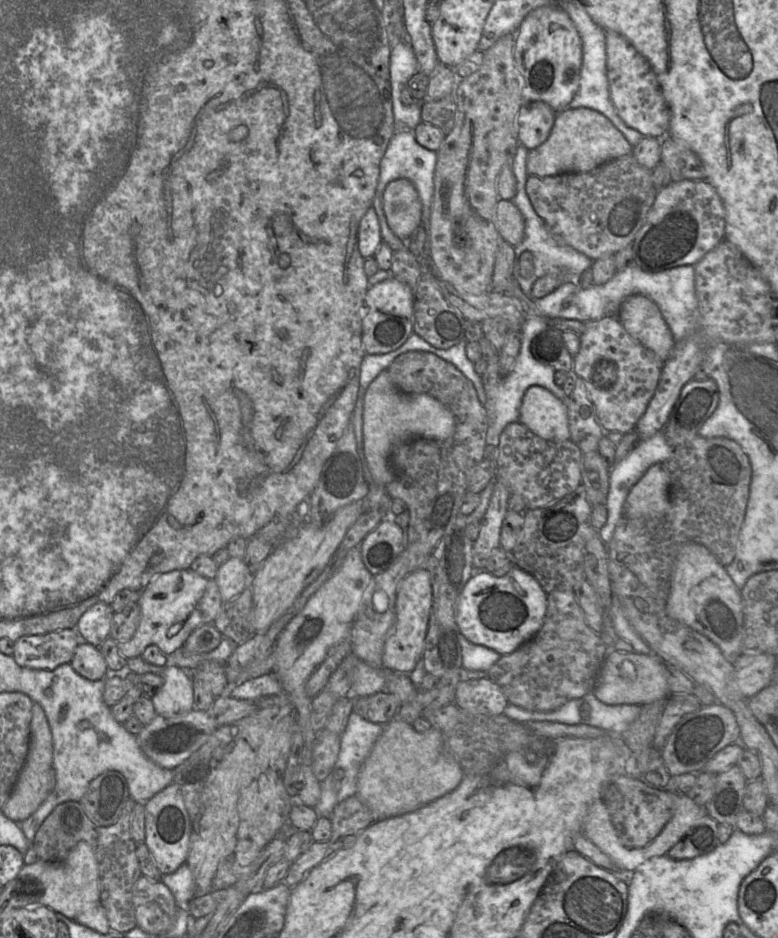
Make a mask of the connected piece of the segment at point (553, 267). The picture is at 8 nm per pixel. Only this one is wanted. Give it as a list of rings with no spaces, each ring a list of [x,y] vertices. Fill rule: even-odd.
[[[518,144],[515,155],[511,162],[511,168],[516,178],[516,194],[511,201],[513,201],[513,203],[520,210],[525,223],[524,238],[518,245],[514,246],[513,276],[519,283],[523,293],[530,297],[533,284],[538,278],[541,278],[551,272],[567,272],[568,282],[578,283],[578,278],[580,275],[585,270],[591,269],[593,260],[570,246],[559,245],[549,233],[544,221],[535,212],[525,188],[528,177],[526,170],[528,152],[528,148],[522,144]],[[526,251],[529,251],[533,254],[533,273],[529,277],[523,277],[520,275],[519,260],[521,254]]]

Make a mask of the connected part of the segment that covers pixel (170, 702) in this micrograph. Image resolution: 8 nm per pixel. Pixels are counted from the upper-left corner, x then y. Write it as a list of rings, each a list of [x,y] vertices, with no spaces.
[[[166,665],[161,671],[164,683],[151,698],[157,715],[174,716],[194,708],[192,671]]]

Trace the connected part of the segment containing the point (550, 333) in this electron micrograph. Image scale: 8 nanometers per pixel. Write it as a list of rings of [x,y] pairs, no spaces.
[[[548,326],[531,342],[532,355],[542,363],[552,366],[555,371],[573,372],[574,357],[567,350],[562,331]]]

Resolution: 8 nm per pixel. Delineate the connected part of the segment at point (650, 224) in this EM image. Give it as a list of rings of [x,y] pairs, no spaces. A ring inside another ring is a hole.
[[[687,179],[658,190],[643,226],[632,243],[633,262],[646,272],[695,265],[725,236],[725,209],[715,188],[705,180]]]

